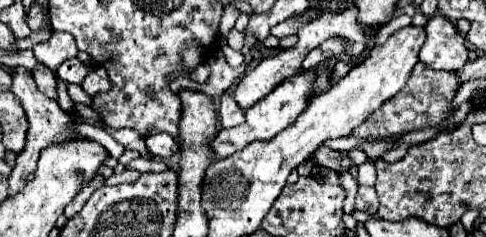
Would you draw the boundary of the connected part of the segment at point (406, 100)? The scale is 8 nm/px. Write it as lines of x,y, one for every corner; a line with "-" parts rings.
418,62
412,70
410,80
400,90
400,94
386,100
366,122
362,122
362,126
358,126
354,130
352,136
356,136
356,138
384,138
390,134
402,134
402,132
410,132
410,130
424,130
428,126
438,126
444,122
444,118
454,114
450,110
450,106
452,106
450,102
456,96
456,90
458,90
458,78
454,72
442,74
442,70
430,70
426,64

